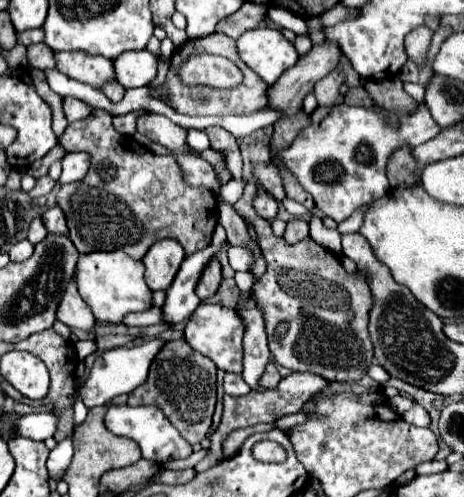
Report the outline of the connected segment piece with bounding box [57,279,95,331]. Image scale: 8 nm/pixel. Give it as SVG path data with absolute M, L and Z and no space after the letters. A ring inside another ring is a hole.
M75 279L69 283L69 287L63 293L63 299L61 299L61 305L57 311L57 319L63 321L71 329L83 329L83 331L91 331L95 325L91 309L85 305L85 301L77 293Z

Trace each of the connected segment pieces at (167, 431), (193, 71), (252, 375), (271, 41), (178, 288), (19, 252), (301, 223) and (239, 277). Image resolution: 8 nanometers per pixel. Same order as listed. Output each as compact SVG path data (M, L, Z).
M113 405L109 407L105 415L105 425L109 431L115 435L129 437L139 443L143 459L155 461L155 463L165 463L169 459L185 459L191 455L191 445L179 435L179 431L165 419L163 411L159 407L129 407L129 405Z
M191 57L181 69L183 79L189 85L211 85L211 87L233 87L241 81L241 71L225 57Z
M253 297L247 301L247 307L241 313L241 319L247 327L245 339L243 339L245 359L243 359L243 373L241 375L243 375L245 383L255 391L255 389L259 389L259 379L265 373L265 365L269 363L271 353L269 353L269 347L267 347L263 313L259 311Z
M271 27L245 31L237 39L237 51L241 61L269 85L273 85L281 73L299 59L295 47L283 37L283 33Z
M217 225L211 245L205 247L203 251L197 251L195 255L185 257L179 273L175 275L171 287L167 289L165 305L161 307L165 325L177 325L177 323L185 321L195 311L195 307L201 303L199 297L195 295L197 279L199 279L203 267L209 263L209 259L219 251L223 241L225 241L225 229L221 225Z
M23 239L21 243L15 243L15 245L9 249L11 261L25 261L25 259L31 257L31 253L33 253L33 245L31 245L27 239Z
M291 219L287 223L287 229L285 229L283 239L287 243L297 243L297 241L305 239L307 235L309 235L309 223L305 219Z
M241 271L236 272L234 278L239 290L242 292L242 295L240 296L241 299L238 300L235 307L237 311L240 311L243 308L244 298L248 298L255 279L250 272Z

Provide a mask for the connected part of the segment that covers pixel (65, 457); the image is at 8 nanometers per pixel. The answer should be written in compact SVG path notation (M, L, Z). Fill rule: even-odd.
M65 437L65 441L61 441L61 443L49 453L49 459L47 459L47 471L49 471L49 477L55 479L55 481L61 481L61 477L63 477L63 473L67 471L67 467L69 467L72 458L72 437Z

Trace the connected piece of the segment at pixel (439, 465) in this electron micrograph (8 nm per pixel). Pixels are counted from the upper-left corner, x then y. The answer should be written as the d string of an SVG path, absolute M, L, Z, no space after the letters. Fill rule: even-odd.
M427 461L427 463L421 463L415 473L417 475L431 475L431 473L441 473L447 469L447 463L445 461Z

